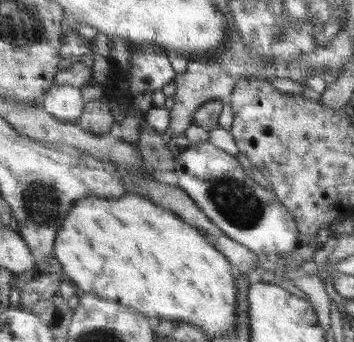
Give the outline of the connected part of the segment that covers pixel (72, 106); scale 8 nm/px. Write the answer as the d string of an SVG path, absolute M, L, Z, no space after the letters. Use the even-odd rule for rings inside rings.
M54 85L45 95L45 109L63 121L79 121L86 105L82 88L72 85Z

